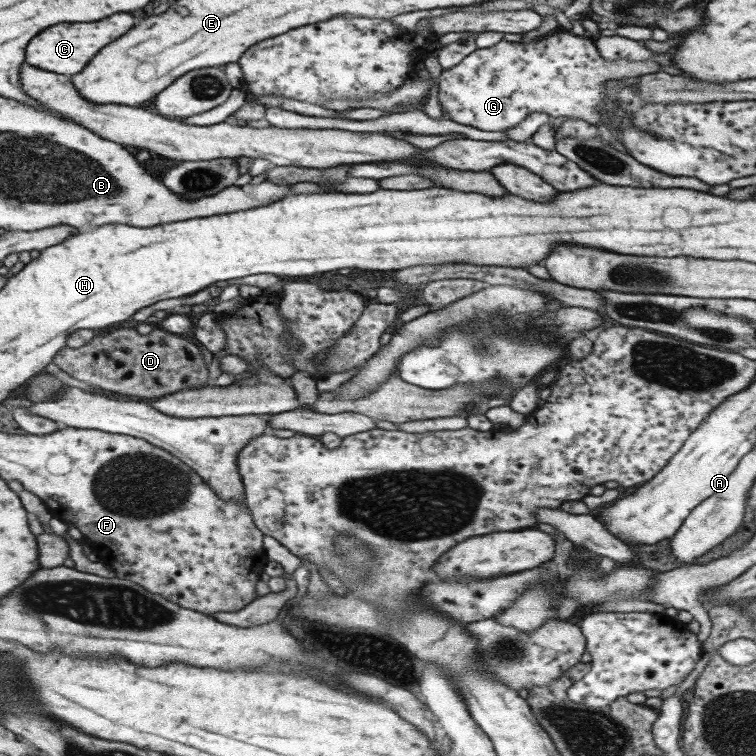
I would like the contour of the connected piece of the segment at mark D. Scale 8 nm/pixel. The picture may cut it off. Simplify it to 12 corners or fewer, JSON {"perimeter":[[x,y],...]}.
{"perimeter":[[118,328],[52,363],[150,399],[204,384],[200,347],[163,328]]}

